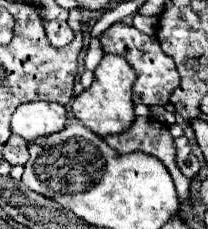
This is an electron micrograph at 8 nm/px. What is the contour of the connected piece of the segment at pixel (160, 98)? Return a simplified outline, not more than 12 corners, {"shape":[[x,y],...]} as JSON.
{"shape":[[117,22],[103,32],[105,52],[135,68],[133,102],[169,102],[179,84],[159,40]]}

